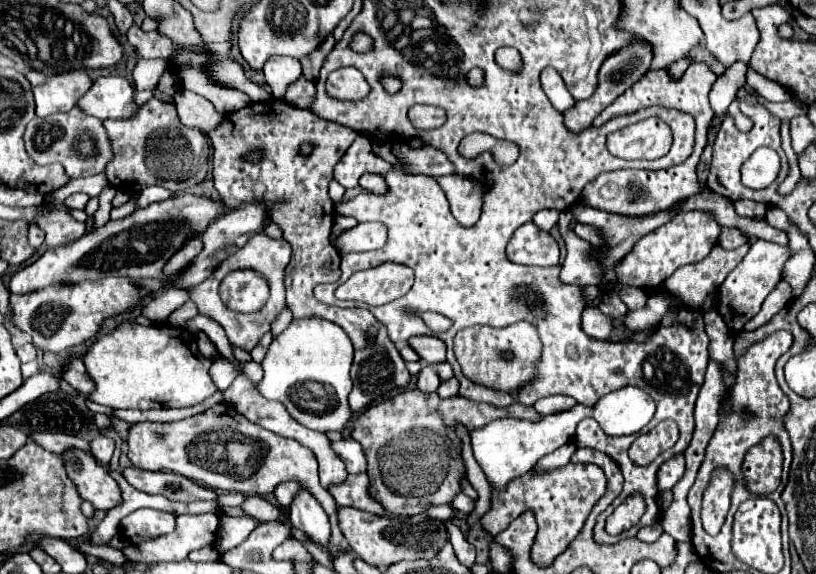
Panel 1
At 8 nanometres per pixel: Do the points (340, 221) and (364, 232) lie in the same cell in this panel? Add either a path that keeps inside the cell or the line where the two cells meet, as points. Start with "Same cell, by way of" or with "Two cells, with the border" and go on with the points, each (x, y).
Two cells, with the border (334, 238), (336, 236), (342, 235), (345, 231), (350, 231), (351, 229), (354, 229), (358, 225), (358, 222)

